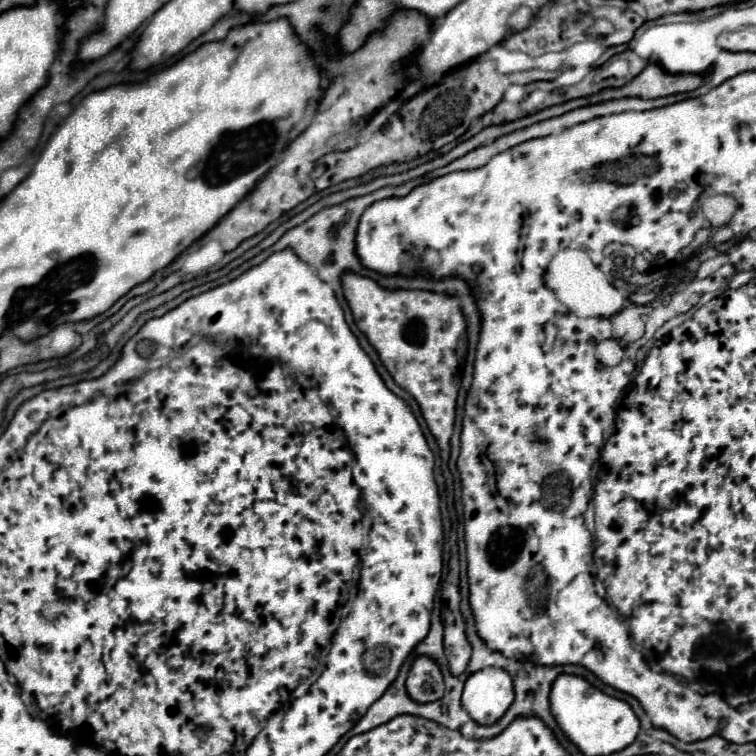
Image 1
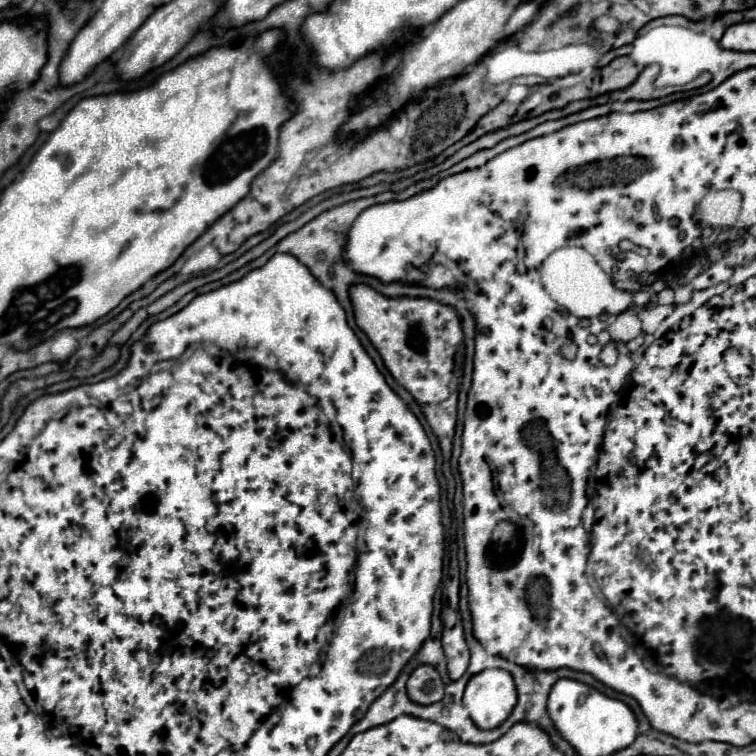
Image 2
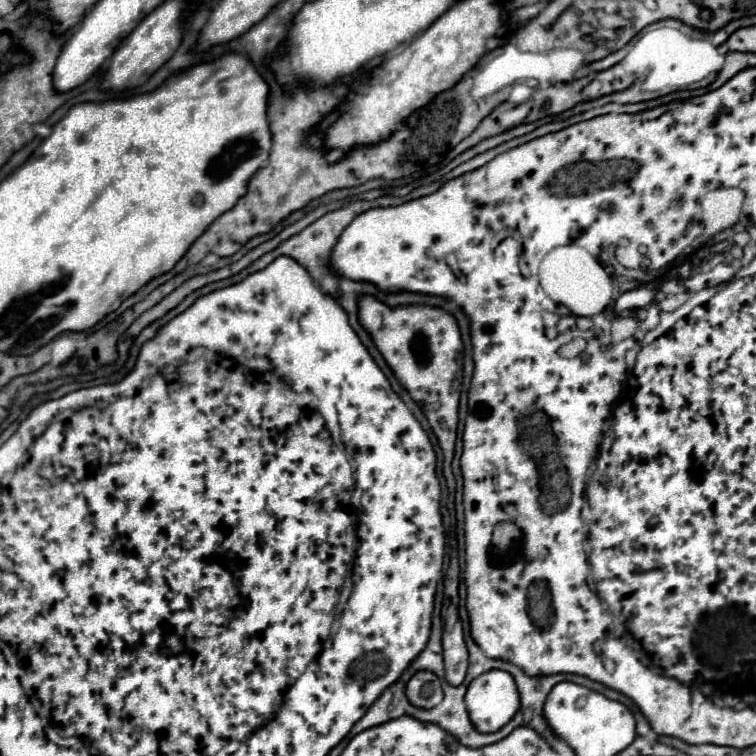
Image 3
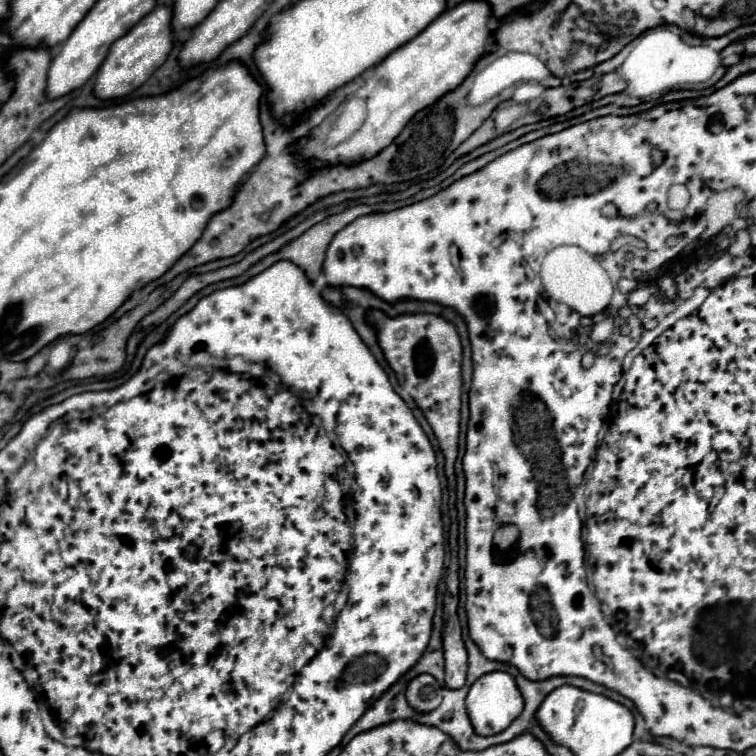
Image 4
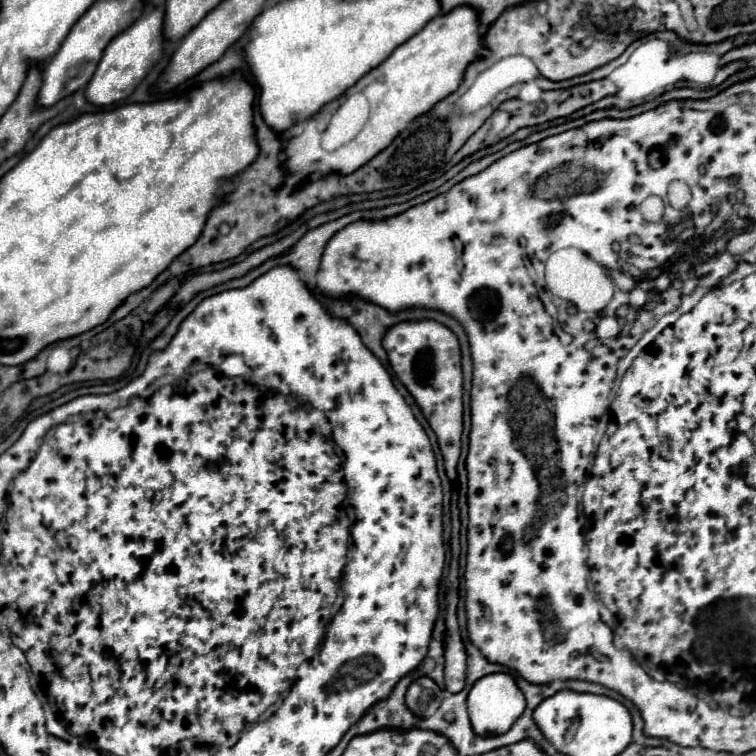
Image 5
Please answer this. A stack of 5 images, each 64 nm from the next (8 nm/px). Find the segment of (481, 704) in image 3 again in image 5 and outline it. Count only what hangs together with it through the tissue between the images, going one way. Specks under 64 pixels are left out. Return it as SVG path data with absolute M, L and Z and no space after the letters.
M496 672L496 674L488 674L488 676L480 678L468 692L466 704L468 704L472 728L478 736L496 736L496 734L508 732L508 728L522 716L522 712L526 708L524 694L516 686L514 678L504 672Z

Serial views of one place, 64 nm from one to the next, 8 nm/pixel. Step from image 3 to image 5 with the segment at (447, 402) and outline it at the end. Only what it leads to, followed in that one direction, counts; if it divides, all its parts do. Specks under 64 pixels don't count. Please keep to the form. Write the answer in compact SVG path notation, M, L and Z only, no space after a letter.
M408 320L388 328L388 336L384 336L384 350L392 370L414 396L428 424L436 432L448 478L456 480L462 436L462 368L456 334L436 320Z

